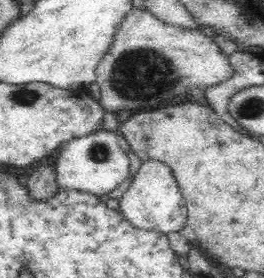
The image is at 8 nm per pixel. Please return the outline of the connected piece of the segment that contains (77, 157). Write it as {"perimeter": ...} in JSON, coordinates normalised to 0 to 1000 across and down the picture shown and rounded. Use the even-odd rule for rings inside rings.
{"perimeter":[[[375,471],[261,500],[239,518],[212,579],[216,669],[337,691],[360,705],[409,701],[489,637],[492,579],[428,475]]]}

